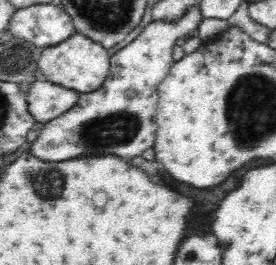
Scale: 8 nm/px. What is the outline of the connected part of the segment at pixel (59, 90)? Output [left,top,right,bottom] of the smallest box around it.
[28,81,81,125]

